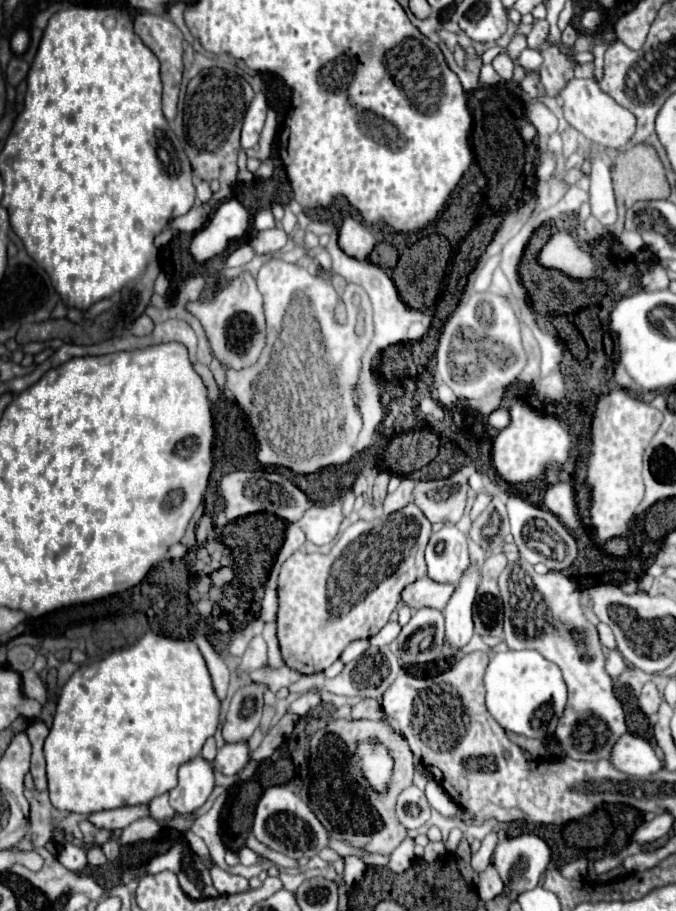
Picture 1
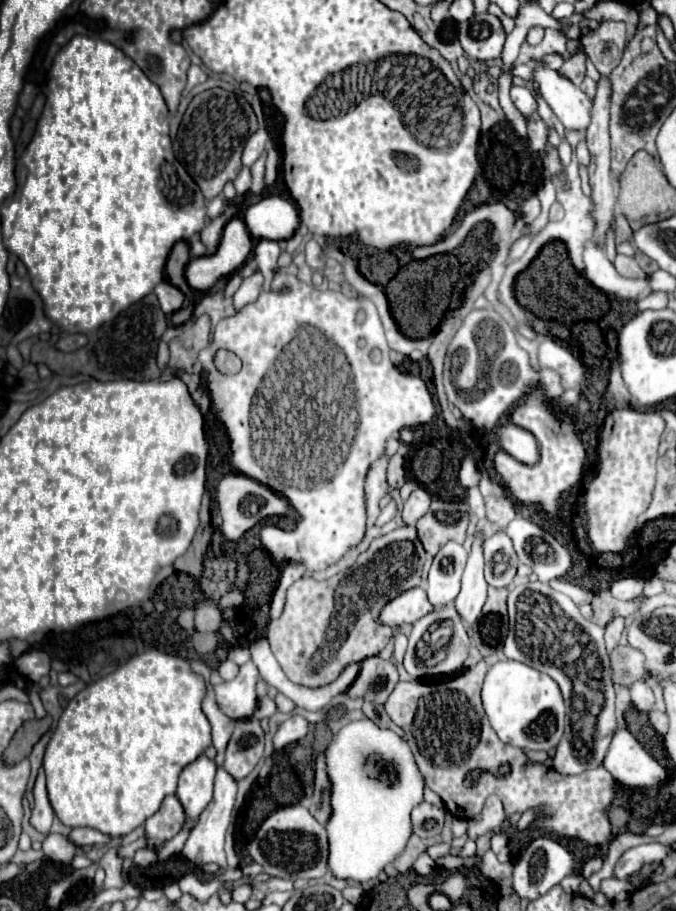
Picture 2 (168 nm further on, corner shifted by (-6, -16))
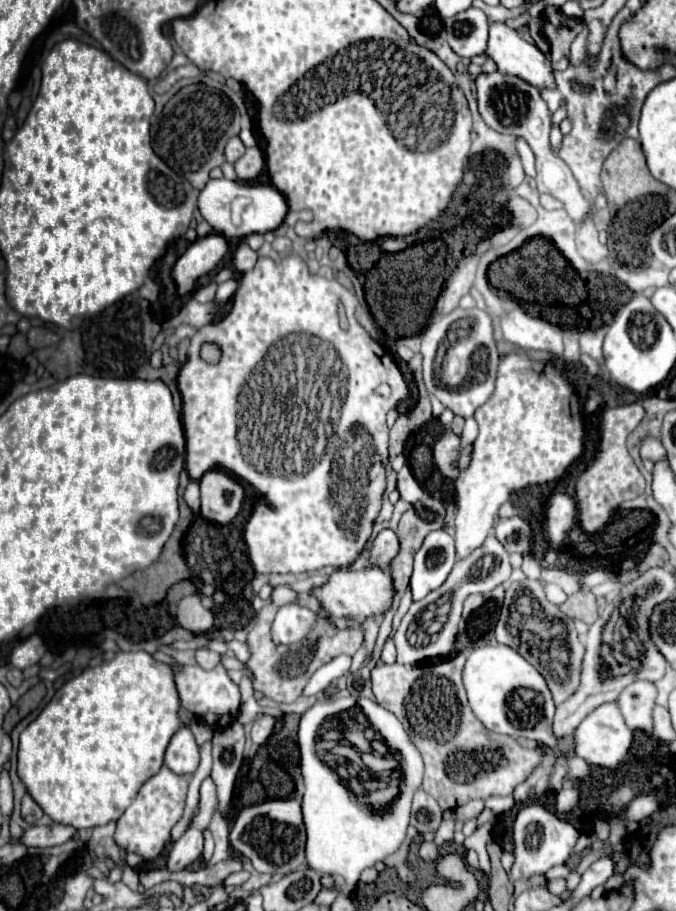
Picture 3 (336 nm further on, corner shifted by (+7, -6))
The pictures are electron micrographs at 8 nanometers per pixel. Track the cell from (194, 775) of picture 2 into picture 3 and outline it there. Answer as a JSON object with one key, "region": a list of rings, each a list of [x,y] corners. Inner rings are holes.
{"region":[[[187,726],[171,738],[165,752],[165,766],[179,776],[195,774],[199,766],[199,746]]]}

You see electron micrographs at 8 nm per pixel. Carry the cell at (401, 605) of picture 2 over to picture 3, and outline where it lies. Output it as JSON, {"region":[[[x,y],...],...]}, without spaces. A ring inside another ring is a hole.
{"region":[[[363,566],[363,568],[355,568],[355,570],[333,572],[331,578],[321,588],[315,590],[315,596],[331,618],[351,618],[357,624],[363,624],[365,620],[369,620],[373,616],[381,616],[391,608],[393,596],[395,596],[395,586],[393,586],[393,578],[389,572]]]}

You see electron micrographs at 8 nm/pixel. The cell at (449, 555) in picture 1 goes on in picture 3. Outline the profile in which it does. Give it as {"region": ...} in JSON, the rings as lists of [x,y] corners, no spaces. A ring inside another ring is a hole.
{"region":[[[445,530],[431,532],[419,552],[415,554],[415,570],[411,576],[413,600],[425,598],[429,592],[437,590],[449,576],[455,564],[455,544],[453,536]]]}

